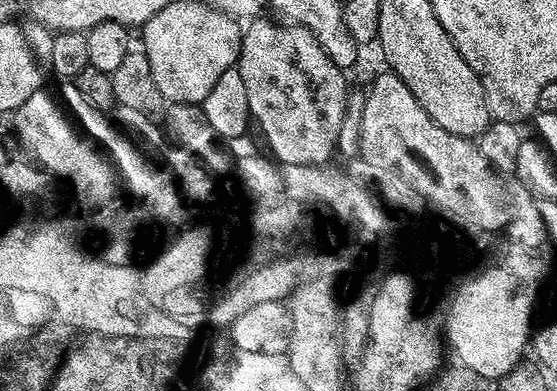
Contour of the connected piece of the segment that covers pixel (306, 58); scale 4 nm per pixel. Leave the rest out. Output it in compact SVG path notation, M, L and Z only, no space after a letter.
M268 16L249 21L242 30L238 69L250 99L251 125L260 133L261 140L268 145L267 153L275 161L317 167L331 154L337 153L336 141L348 110L350 85L344 79L347 78L345 71L340 70L330 56L326 56L322 44L318 44L309 30L289 26Z

